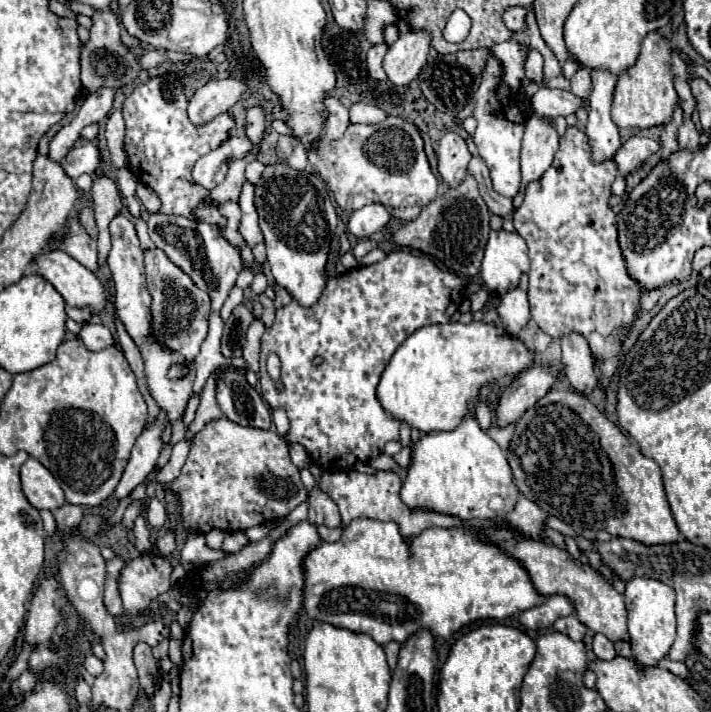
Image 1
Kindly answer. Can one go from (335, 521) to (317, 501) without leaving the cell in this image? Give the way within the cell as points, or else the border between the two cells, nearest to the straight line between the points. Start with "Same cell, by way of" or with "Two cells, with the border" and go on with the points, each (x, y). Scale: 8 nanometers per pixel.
Same cell, by way of (327, 507)

